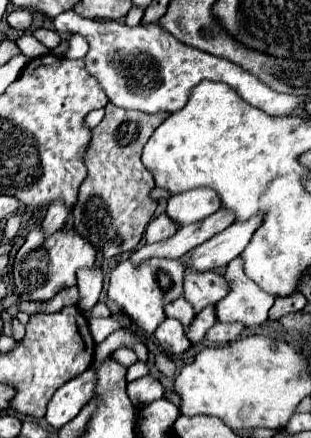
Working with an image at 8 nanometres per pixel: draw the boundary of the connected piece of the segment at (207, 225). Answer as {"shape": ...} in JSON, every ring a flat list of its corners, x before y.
{"shape":[[218,210,216,214,208,216,206,220,200,220,196,224,180,228,172,238,156,242,156,244,144,244,138,250,132,252,132,264,142,264,148,258,180,258,184,256,190,248,206,242,214,234,222,232,234,222,232,212]]}

